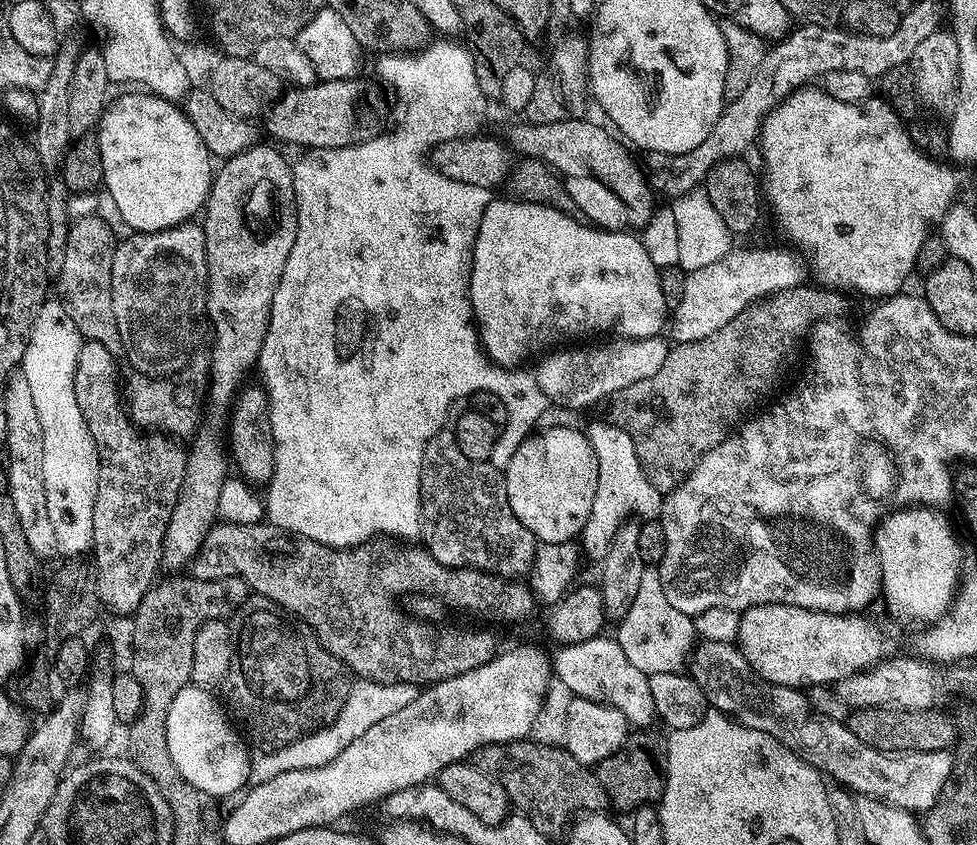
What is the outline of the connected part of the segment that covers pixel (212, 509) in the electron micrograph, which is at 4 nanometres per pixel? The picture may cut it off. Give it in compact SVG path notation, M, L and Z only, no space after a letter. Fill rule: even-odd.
M216 440L191 441L192 449L187 449L186 474L182 482L182 490L178 494L178 502L174 502L174 514L170 514L170 526L166 526L166 538L162 550L161 565L168 570L180 570L189 563L193 554L200 547L205 534L217 523L218 494L222 494L222 486L230 476L229 457L220 450Z

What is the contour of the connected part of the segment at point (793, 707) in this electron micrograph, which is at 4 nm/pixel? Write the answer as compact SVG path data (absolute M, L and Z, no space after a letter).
M701 639L691 649L690 668L691 664L692 681L699 686L705 701L715 711L723 712L725 716L739 722L745 728L753 728L760 734L770 734L770 738L782 742L787 751L794 753L795 756L801 756L811 768L817 768L829 781L835 782L839 787L847 788L856 796L868 796L872 800L881 800L884 804L913 814L926 814L936 805L936 799L940 797L945 782L953 779L954 756L951 751L879 752L874 750L858 742L858 738L854 738L847 723L831 720L815 712L807 695L801 689L778 686L774 682L763 680L750 666L750 662L746 662L746 658L736 644Z

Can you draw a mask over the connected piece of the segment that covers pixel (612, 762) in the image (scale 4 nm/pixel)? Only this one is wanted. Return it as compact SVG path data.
M652 730L633 731L617 752L610 754L610 758L594 768L596 777L606 790L609 805L613 809L621 808L625 814L631 814L637 808L655 805L664 794L666 752L661 741L660 744L656 741L655 734L648 731Z

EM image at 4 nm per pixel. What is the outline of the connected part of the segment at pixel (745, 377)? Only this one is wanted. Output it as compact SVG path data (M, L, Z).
M805 282L797 288L775 292L773 296L743 308L722 326L722 330L714 330L714 334L706 334L706 338L694 342L669 347L666 362L662 362L656 376L637 384L637 389L630 390L628 396L632 399L630 423L636 436L635 450L638 462L644 460L646 478L652 477L656 487L672 487L695 464L696 457L702 459L704 450L711 448L728 432L733 421L744 420L763 396L775 390L776 383L791 370L796 360L796 344L803 345L816 325L839 321L839 316L847 310L843 294L832 288L815 288L811 282Z

